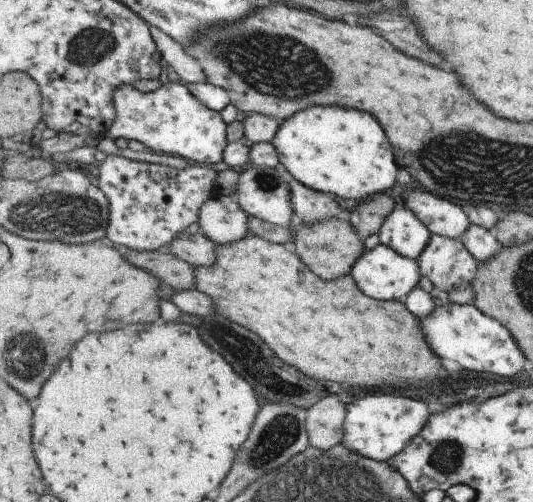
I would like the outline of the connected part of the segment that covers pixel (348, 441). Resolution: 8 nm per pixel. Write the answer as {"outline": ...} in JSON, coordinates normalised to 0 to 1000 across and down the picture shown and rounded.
{"outline":[[[702,785],[702,789],[683,789],[679,797],[651,809],[653,825],[645,841],[645,873],[642,886],[675,904],[713,920],[732,918],[747,908],[762,888],[784,869],[795,849],[803,845],[807,817],[795,801],[743,789],[743,785]]]}

